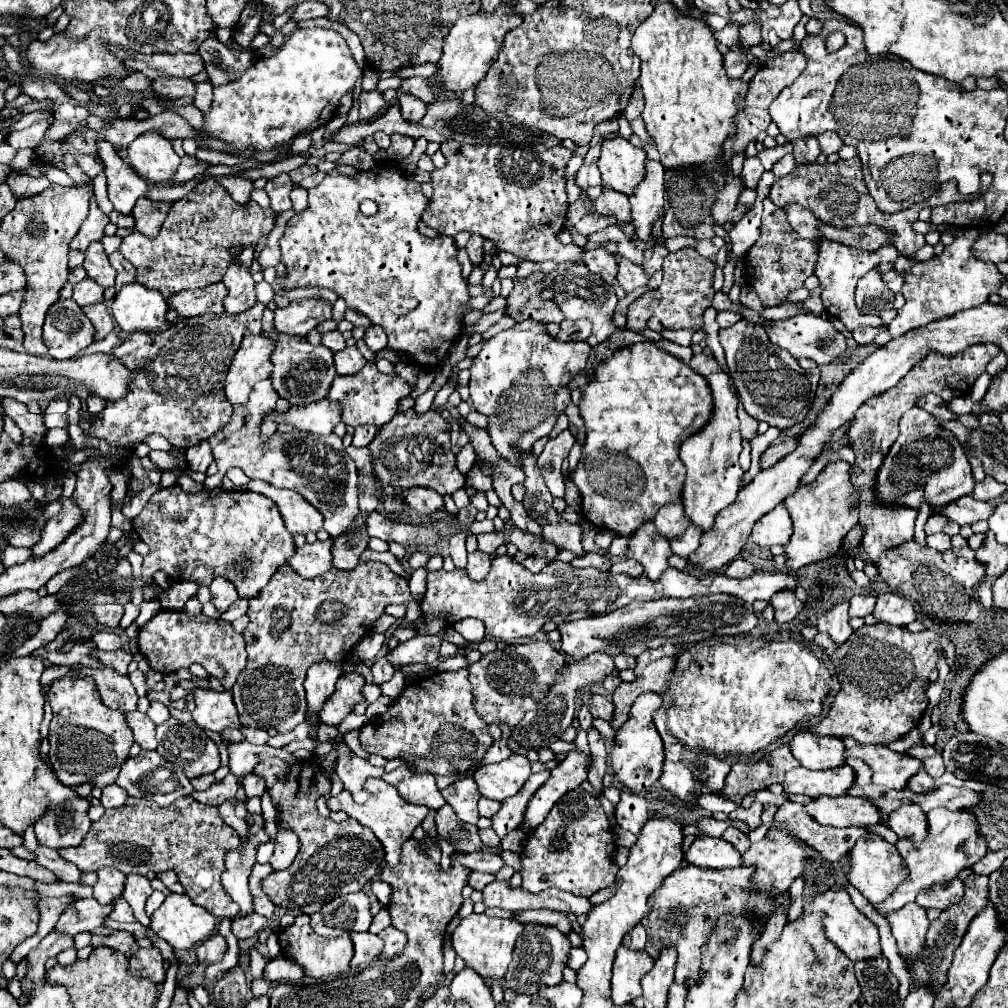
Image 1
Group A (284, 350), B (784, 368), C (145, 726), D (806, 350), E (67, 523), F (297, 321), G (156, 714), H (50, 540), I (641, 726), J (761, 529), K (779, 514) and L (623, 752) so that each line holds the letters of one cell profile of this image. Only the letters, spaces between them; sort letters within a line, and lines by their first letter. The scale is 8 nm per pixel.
A
B
C
D
E H
F
G
I L
J K

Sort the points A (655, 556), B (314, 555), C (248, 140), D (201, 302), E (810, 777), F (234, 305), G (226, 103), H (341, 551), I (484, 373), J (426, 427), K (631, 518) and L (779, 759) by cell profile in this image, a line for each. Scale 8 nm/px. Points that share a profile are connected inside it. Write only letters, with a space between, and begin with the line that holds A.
A
B
C G
D
E
F
H
I
J
K
L

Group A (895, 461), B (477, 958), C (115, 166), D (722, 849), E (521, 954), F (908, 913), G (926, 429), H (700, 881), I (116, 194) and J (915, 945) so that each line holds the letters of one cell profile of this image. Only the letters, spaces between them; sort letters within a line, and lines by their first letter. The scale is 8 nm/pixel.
A G
B
C I
D
E
F J
H

